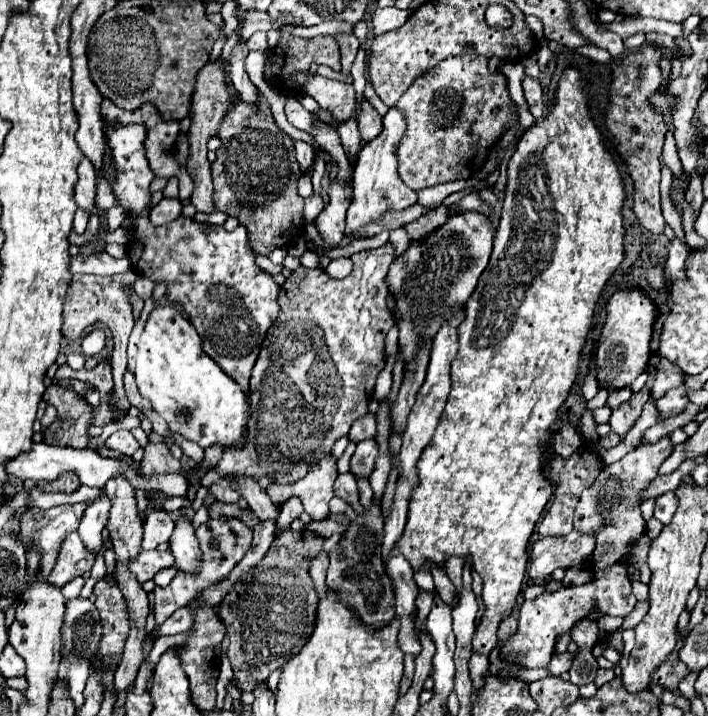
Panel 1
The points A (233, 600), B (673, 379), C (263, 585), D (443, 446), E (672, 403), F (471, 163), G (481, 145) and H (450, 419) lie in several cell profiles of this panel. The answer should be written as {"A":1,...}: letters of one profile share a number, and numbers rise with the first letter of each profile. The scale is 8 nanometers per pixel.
{"A":1,"B":2,"C":1,"D":3,"E":4,"F":5,"G":5,"H":3}

